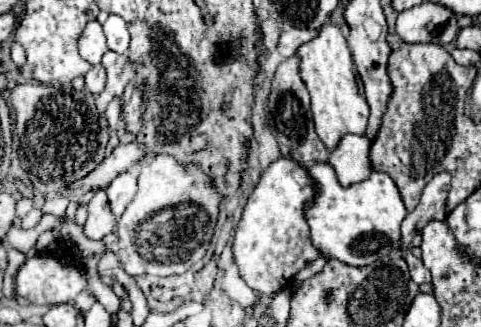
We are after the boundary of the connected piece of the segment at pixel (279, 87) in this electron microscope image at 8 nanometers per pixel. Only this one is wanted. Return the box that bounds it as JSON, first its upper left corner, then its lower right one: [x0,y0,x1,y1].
[270,57,328,165]

